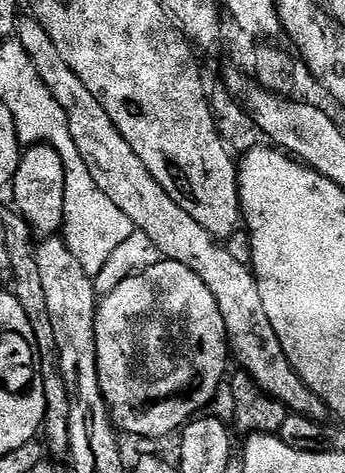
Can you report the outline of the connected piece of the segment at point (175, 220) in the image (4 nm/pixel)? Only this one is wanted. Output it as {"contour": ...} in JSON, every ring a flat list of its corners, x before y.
{"contour":[[28,17,22,23,23,20,17,27,18,42,26,48,47,87,67,111,67,120,73,133,73,139,77,141,81,153,87,156,91,176,109,197,109,201,113,201,113,205,117,205,117,209,121,209,121,213,125,213,125,217,129,217,134,230,143,231,157,245,163,259,172,259,175,263,193,269,193,273,197,273,207,282,209,289,219,303,219,308,223,311,230,350,234,354,235,351,239,354,239,363,243,366,240,368,254,379,255,384,262,388,267,395,272,395,277,401,285,404,288,412,296,415,308,415,309,418,320,421,326,420,325,417,329,415,327,404,317,393,313,393,313,389,309,385,305,385,305,381,289,361,289,357,273,329,271,312,268,311,265,301,261,301,259,280,255,278,254,270,248,264,246,267,233,252,226,251,223,248,226,246,214,235,211,235,209,229,203,229,193,217,189,217,189,213,185,213,185,209,181,209,181,205,177,205,177,201,173,201,173,197,169,197,169,193,165,193,165,189,161,189,161,185,155,180,153,173,145,167,145,161,141,161,141,157,137,157,137,153,133,151,133,145,129,145,129,141,125,141,125,137,119,132,117,125,113,123,109,113,101,105,101,101,97,101,97,97,93,97,93,93,89,89,85,89,81,77,77,77,77,73,73,73,73,69,69,69,69,65,65,65,61,53,57,53,57,45,53,45,53,41,47,35,47,28,34,17]]}

